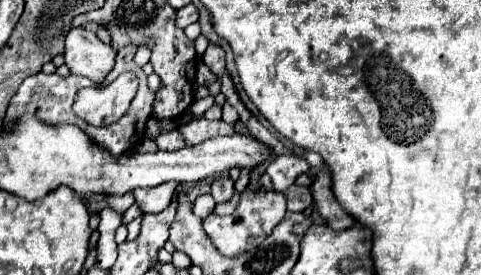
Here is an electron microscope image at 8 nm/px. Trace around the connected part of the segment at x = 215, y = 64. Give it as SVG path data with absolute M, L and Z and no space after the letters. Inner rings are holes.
M210 44L202 56L204 64L220 78L224 72L226 72L226 66L224 66L224 50L220 46L214 46Z

